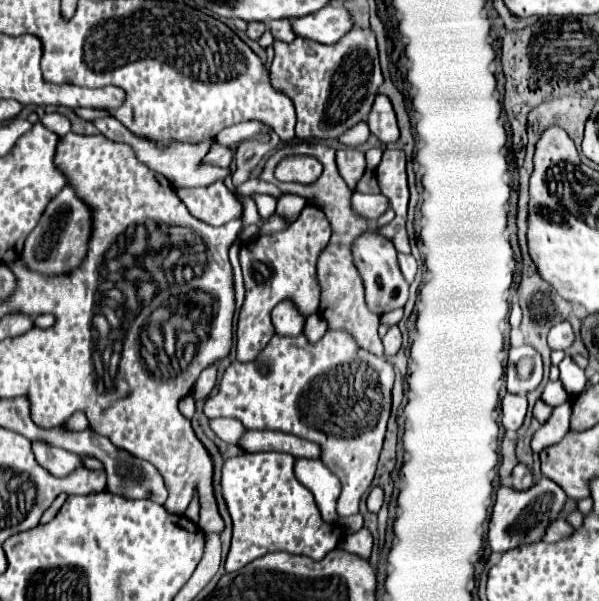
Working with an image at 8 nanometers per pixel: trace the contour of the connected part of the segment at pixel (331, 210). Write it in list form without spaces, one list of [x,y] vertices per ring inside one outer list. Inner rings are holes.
[[[300,143],[300,145],[286,145],[282,151],[278,151],[274,157],[268,159],[260,179],[264,181],[270,181],[270,183],[276,183],[276,187],[280,187],[284,193],[290,193],[290,195],[300,195],[304,197],[306,201],[308,199],[316,199],[316,207],[320,207],[330,225],[332,225],[332,237],[330,237],[330,243],[324,247],[324,251],[320,253],[318,257],[318,267],[316,267],[316,279],[320,283],[320,307],[318,307],[318,315],[324,317],[324,321],[328,323],[328,329],[340,329],[340,331],[348,331],[356,343],[382,357],[384,355],[384,349],[382,349],[382,341],[380,341],[380,335],[378,335],[378,315],[368,311],[366,303],[364,303],[364,285],[362,285],[362,279],[360,279],[360,273],[356,271],[356,265],[354,265],[354,259],[352,259],[352,243],[354,239],[358,239],[366,229],[368,229],[368,221],[364,221],[356,211],[352,211],[352,205],[350,205],[350,199],[352,199],[352,193],[348,189],[348,185],[344,183],[344,179],[340,177],[338,169],[336,169],[336,161],[334,161],[334,155],[336,151],[332,147],[326,147],[326,145],[308,145],[308,143]],[[288,155],[310,155],[310,157],[316,157],[322,165],[324,165],[324,171],[320,175],[320,179],[312,185],[300,185],[300,183],[280,183],[276,177],[274,177],[274,169],[276,169],[276,163],[280,161],[280,157],[288,157]]]

